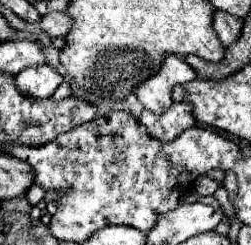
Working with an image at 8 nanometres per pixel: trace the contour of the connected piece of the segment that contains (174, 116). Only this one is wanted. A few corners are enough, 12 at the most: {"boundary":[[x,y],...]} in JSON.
{"boundary":[[189,103],[161,115],[143,111],[139,123],[161,141],[195,125]]}

